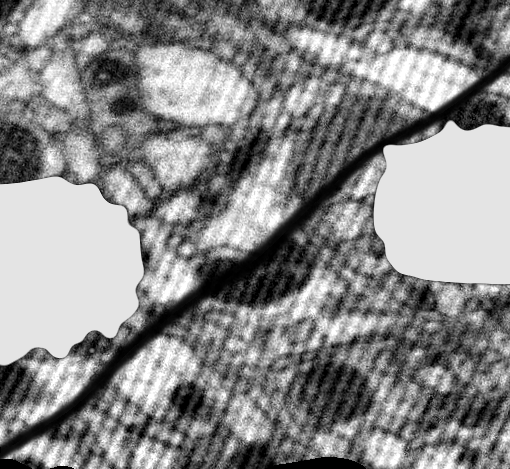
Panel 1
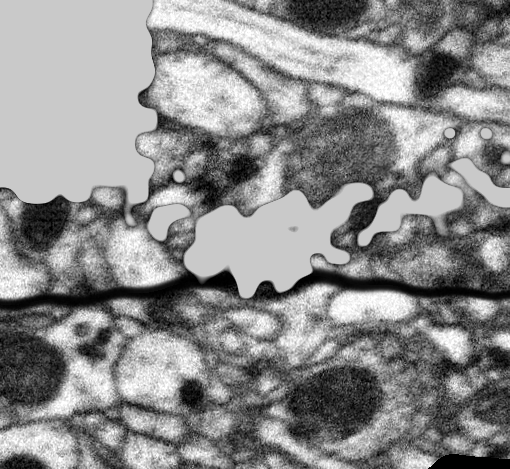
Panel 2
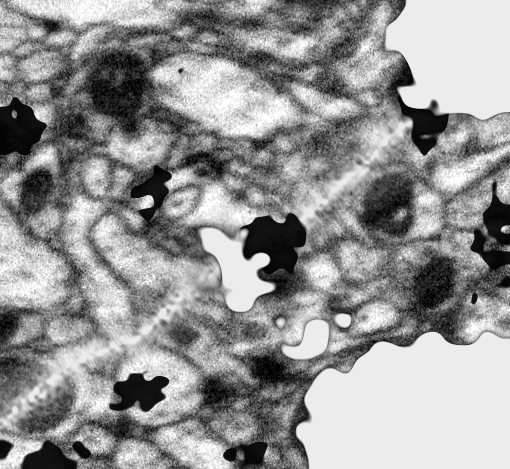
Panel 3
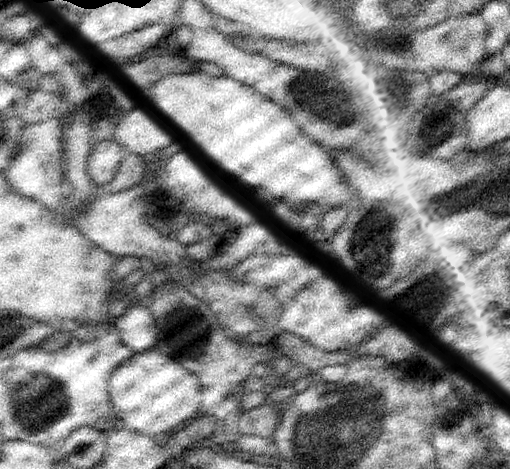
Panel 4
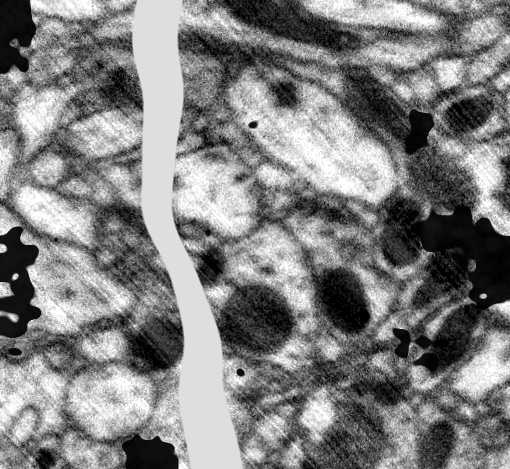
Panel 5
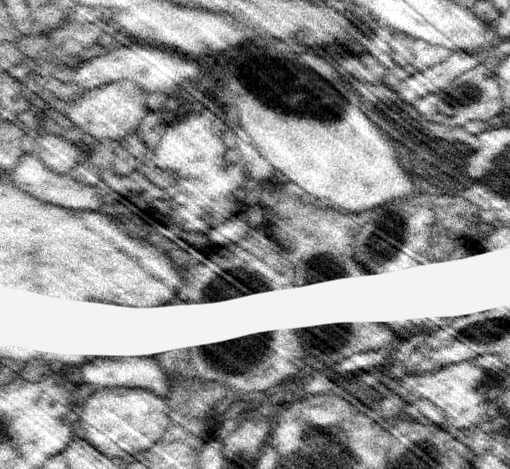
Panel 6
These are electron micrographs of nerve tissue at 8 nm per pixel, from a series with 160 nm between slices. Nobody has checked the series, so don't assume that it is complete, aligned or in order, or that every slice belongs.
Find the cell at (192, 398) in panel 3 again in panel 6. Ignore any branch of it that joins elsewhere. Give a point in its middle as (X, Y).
(122, 421)

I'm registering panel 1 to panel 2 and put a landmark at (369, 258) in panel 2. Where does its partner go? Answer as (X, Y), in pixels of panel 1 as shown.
(358, 226)

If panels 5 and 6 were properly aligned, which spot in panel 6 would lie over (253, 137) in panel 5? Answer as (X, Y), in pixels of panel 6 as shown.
(236, 120)

